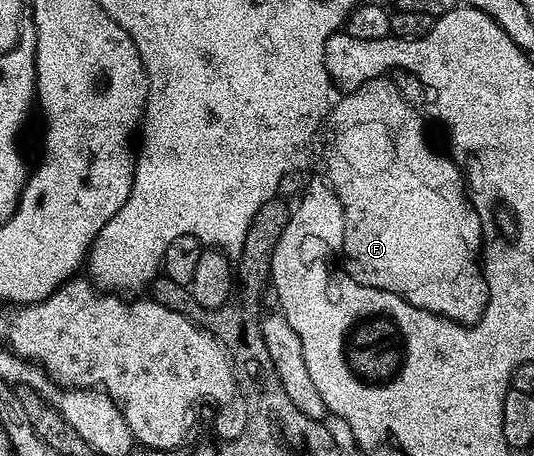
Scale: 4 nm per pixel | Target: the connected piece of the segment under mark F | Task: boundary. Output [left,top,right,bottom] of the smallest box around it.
[331,81,490,325]

